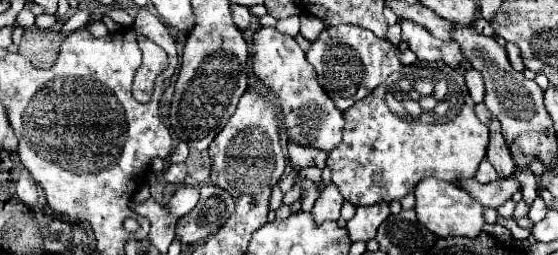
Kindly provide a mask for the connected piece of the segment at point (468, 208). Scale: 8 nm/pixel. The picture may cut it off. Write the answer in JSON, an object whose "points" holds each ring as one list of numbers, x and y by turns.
{"points":[[428,177,416,185,414,195,416,195,414,211,416,211,418,221,436,237,462,235,462,237,474,239,484,227,484,217,482,217,484,207,476,199,472,199,464,189,456,187,454,183,446,183,446,181]]}

